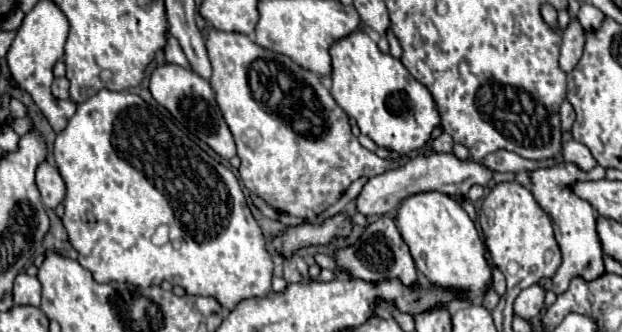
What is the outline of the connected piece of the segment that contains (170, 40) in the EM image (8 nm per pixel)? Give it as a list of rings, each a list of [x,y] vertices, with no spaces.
[[[166,30],[164,56],[166,56],[166,62],[174,62],[174,64],[190,70],[190,62],[188,62],[188,58],[186,58],[186,54],[182,54],[182,48],[178,46],[178,40],[170,34],[170,30]]]

